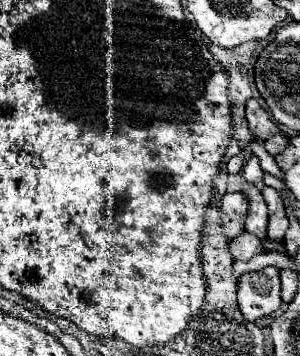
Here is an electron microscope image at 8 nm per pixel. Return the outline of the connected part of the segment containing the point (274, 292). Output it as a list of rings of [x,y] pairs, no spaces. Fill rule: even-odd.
[[[267,266],[259,272],[243,274],[239,278],[237,302],[239,302],[241,314],[249,322],[255,322],[263,316],[273,314],[281,306],[279,268]]]

